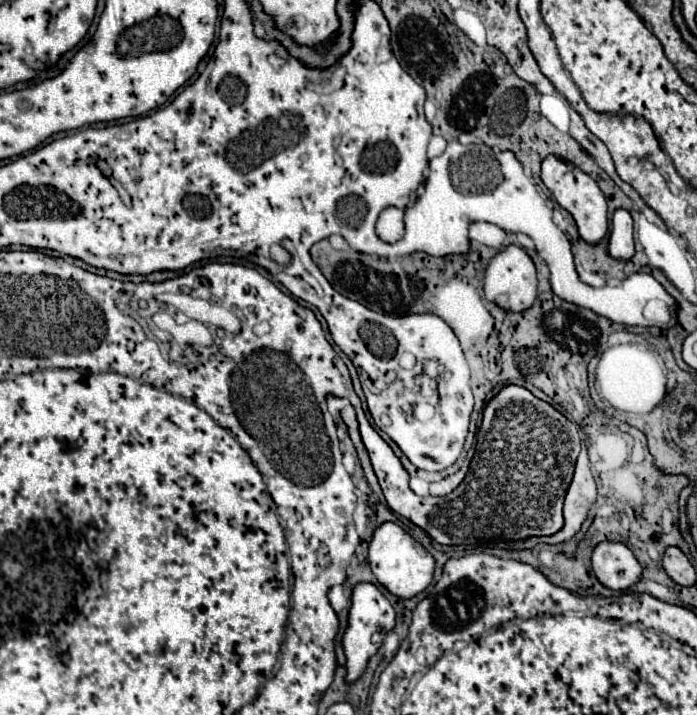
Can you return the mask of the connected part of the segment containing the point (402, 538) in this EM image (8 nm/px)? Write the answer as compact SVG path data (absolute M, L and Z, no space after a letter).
M383 523L375 529L373 539L369 543L369 565L377 581L395 597L399 599L411 599L417 593L425 591L429 583L433 581L433 569L435 559L399 525L395 523Z

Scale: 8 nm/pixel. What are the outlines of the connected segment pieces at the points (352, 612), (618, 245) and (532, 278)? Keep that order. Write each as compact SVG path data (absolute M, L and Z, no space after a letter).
M359 583L353 589L351 609L349 609L349 627L343 635L343 649L347 655L347 681L355 681L363 675L367 661L377 653L383 637L395 627L395 611L387 597L371 583Z
M623 209L615 211L615 215L613 215L609 253L615 259L631 259L635 253L635 249L633 249L633 219Z
M509 245L505 249L501 249L489 263L487 271L485 271L485 297L493 303L497 303L499 307L503 307L505 311L525 311L533 305L535 301L535 293L537 293L537 273L535 273L535 265L531 261L531 257L517 245Z

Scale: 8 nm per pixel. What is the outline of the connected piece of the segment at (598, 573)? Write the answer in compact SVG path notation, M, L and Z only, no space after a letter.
M599 543L591 557L593 573L601 585L625 591L641 579L643 567L623 543Z

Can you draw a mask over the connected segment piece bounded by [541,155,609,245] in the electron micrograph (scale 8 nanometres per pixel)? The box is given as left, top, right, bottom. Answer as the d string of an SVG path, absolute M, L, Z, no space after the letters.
M549 155L543 161L543 167L541 167L541 181L553 193L555 201L565 211L569 211L573 215L573 219L577 223L577 229L579 229L579 235L581 235L581 239L585 243L597 245L607 235L607 229L609 229L609 223L607 223L607 203L605 203L603 193L599 191L599 185L587 173L583 173L581 169L565 163L559 157Z

